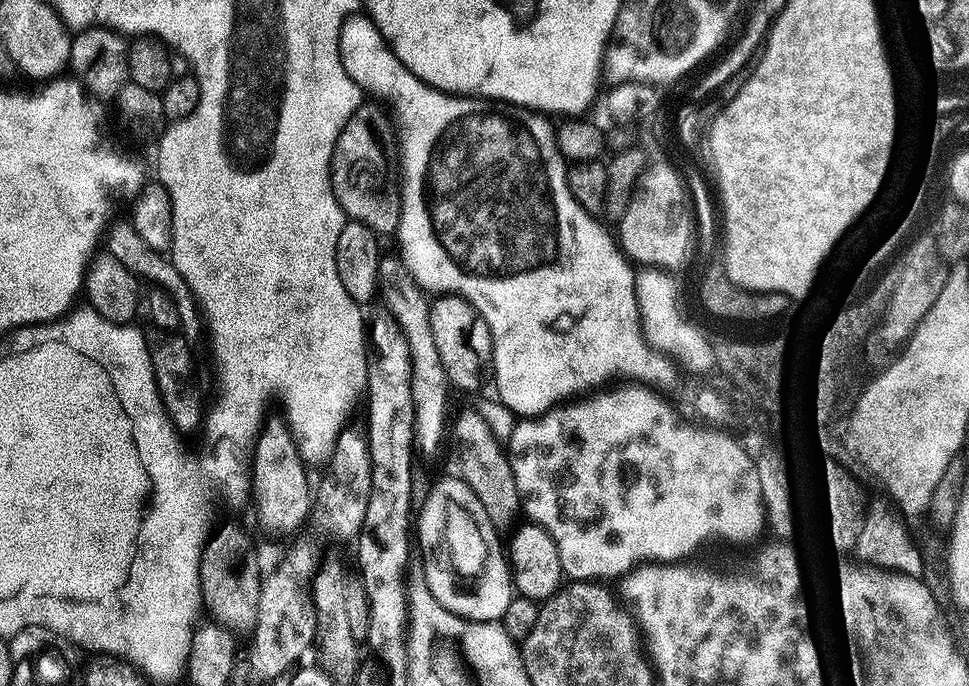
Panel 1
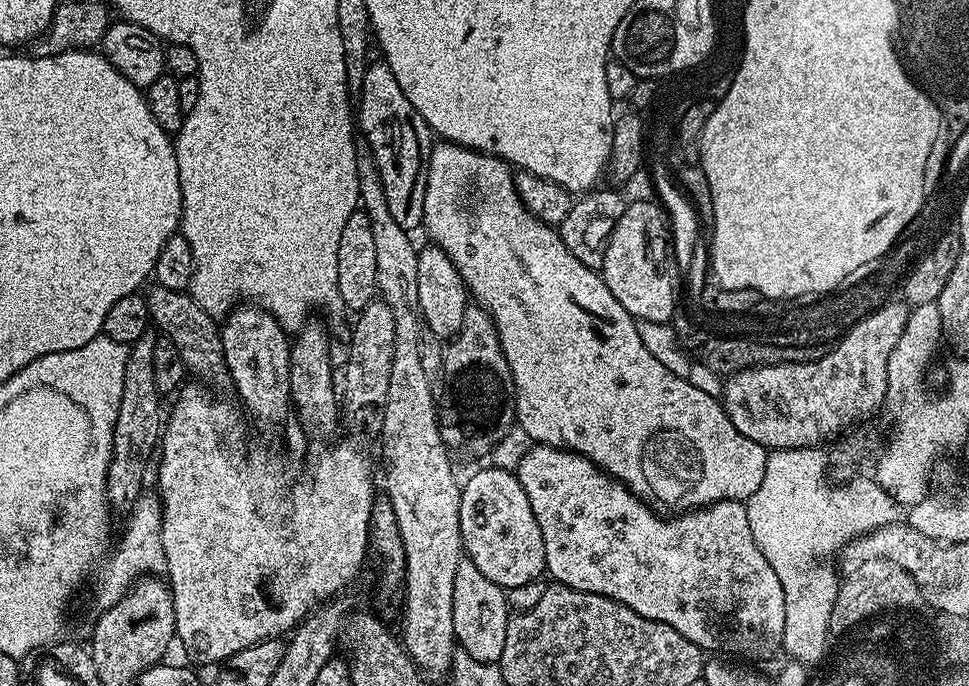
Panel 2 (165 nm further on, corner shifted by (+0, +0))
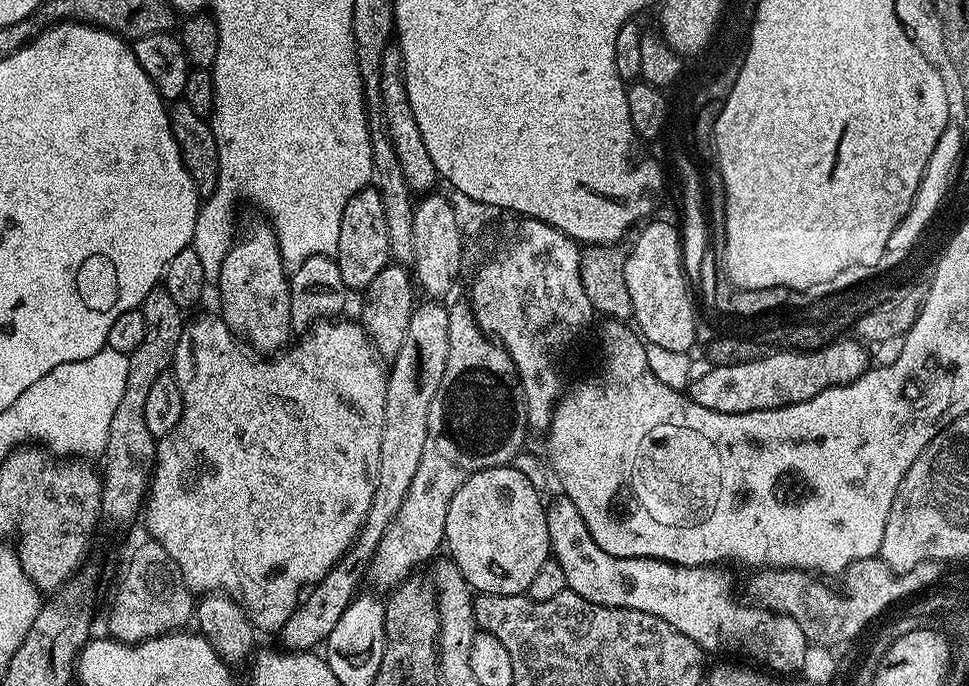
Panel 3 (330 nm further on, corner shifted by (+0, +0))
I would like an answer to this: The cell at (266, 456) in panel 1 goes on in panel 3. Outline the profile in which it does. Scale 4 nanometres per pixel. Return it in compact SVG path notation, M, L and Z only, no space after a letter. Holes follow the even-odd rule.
M259 219L252 220L244 229L239 229L222 262L218 281L218 312L233 333L249 345L252 343L251 347L257 353L276 354L289 343L288 334L293 331L288 289L289 273L280 253L276 231L267 219Z

